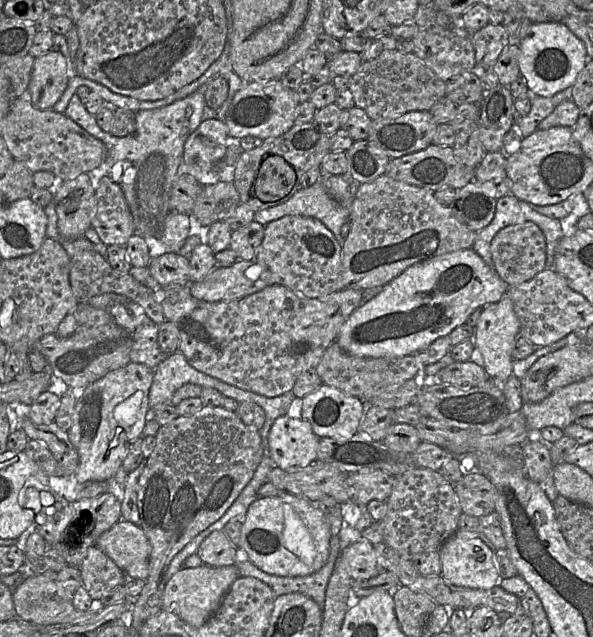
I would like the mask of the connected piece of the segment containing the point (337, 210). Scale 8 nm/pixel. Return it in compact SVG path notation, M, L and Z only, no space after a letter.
M323 177L308 188L301 188L284 203L255 212L254 221L266 226L284 216L304 216L321 221L343 247L341 227L350 219L350 208L338 203L327 191Z

